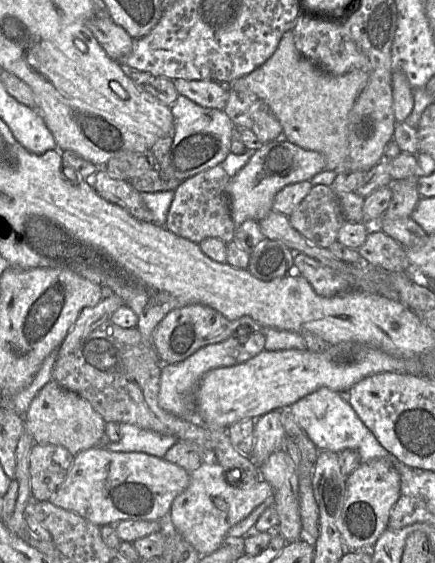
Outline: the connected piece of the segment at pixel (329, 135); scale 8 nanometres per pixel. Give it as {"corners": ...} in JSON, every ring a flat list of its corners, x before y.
{"corners":[[292,31,281,37,276,51,261,66,251,73,227,84,227,90,251,91,261,98,271,109,282,126,287,141,306,150,317,151,326,158,326,171,334,171,343,162,348,150,348,115,358,96,368,84,367,72,355,69,343,75,332,75,325,72,308,59,296,48]]}

